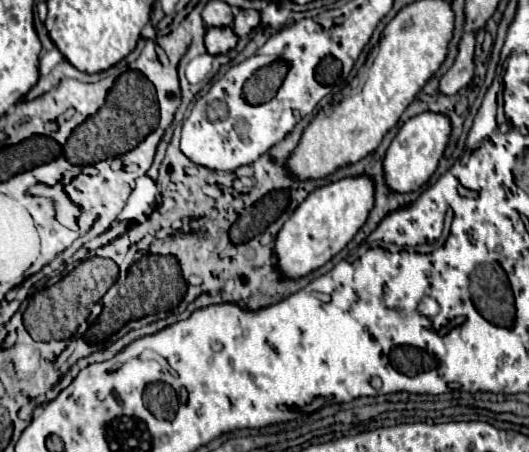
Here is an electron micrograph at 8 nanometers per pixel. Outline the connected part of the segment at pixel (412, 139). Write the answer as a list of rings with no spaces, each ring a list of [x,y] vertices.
[[[421,113],[417,117],[411,117],[403,125],[403,129],[399,129],[383,159],[385,183],[389,191],[409,193],[409,191],[417,191],[423,183],[427,183],[427,179],[435,173],[439,159],[443,157],[443,151],[449,141],[449,133],[451,133],[449,119],[441,117],[441,113]]]

